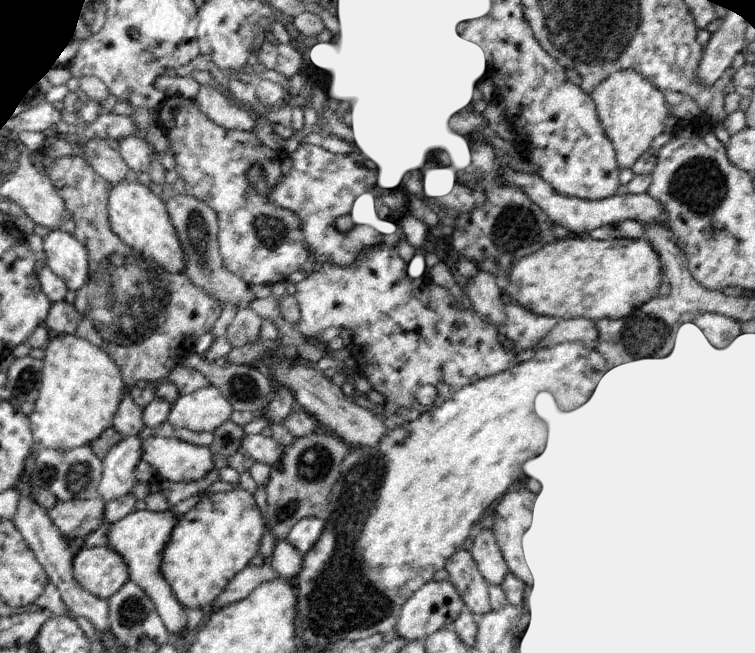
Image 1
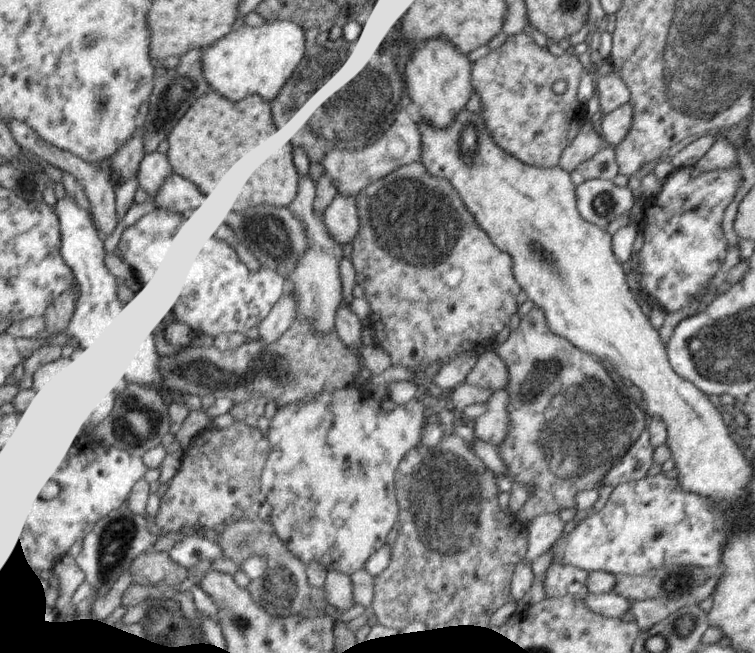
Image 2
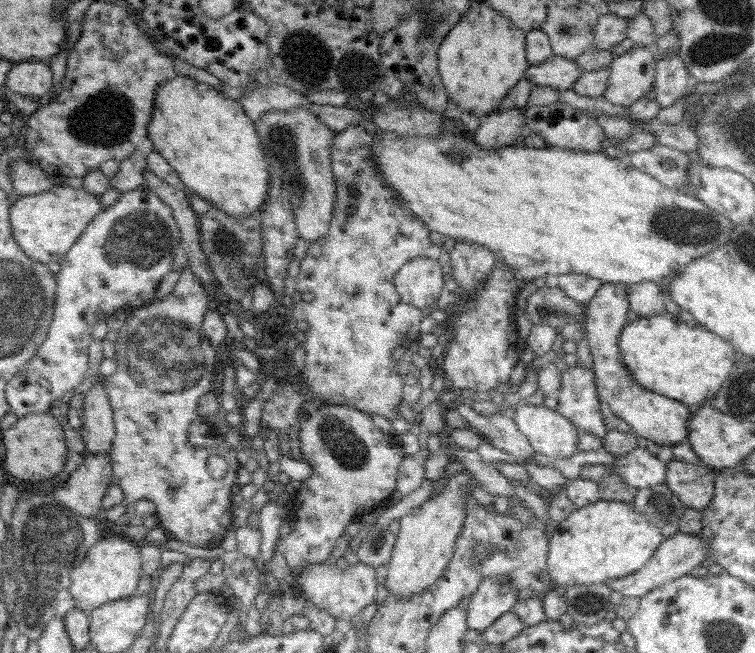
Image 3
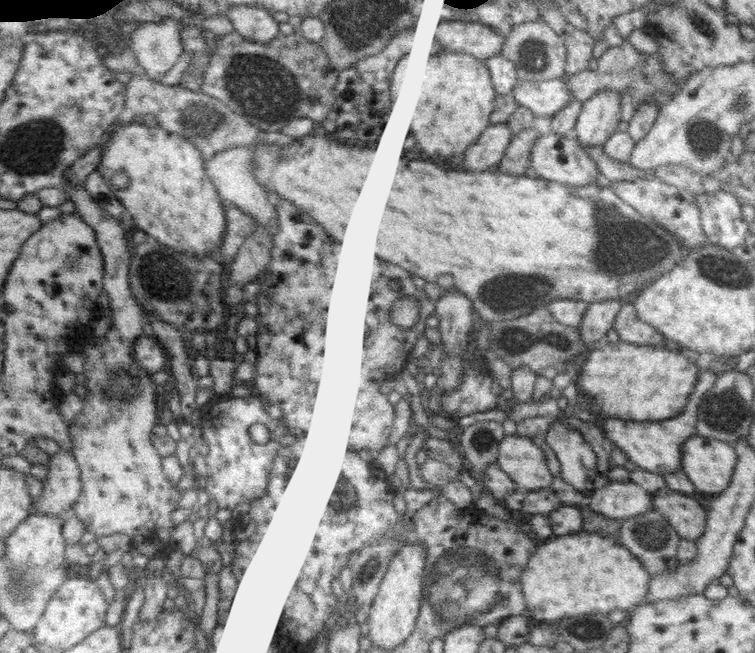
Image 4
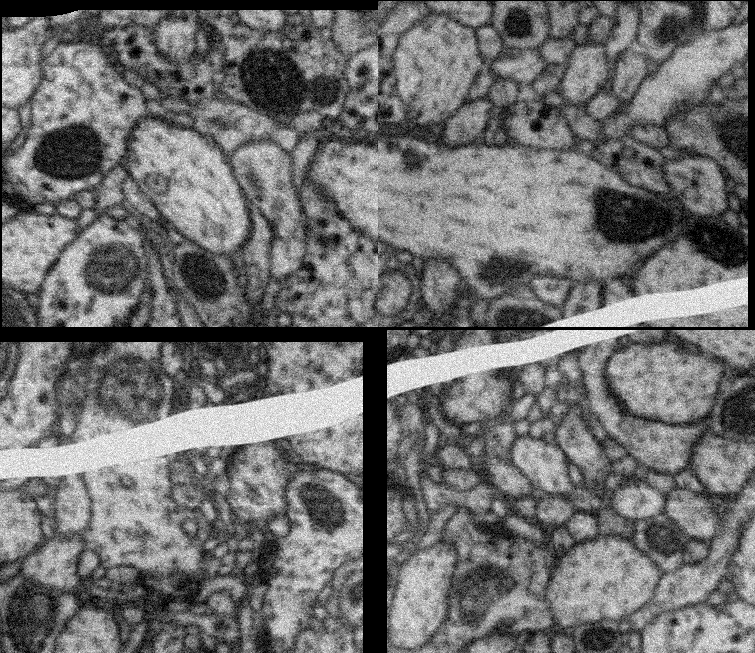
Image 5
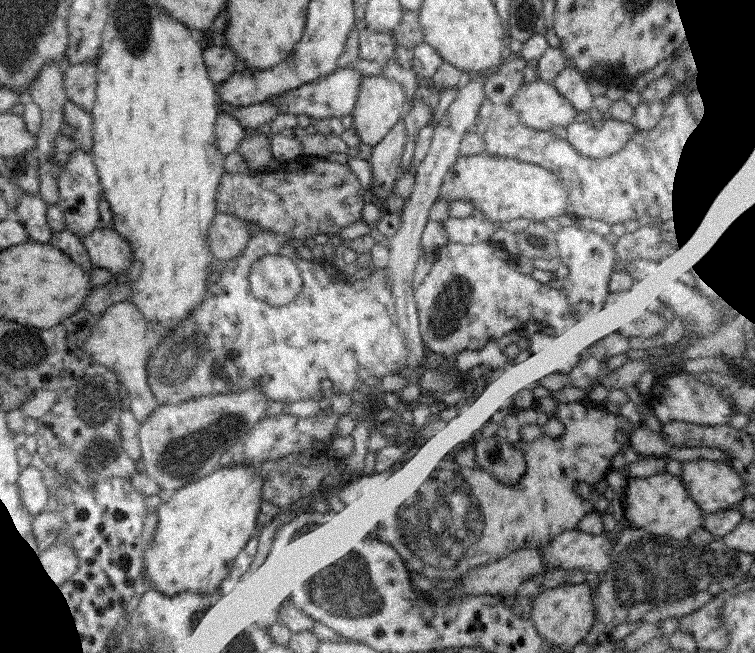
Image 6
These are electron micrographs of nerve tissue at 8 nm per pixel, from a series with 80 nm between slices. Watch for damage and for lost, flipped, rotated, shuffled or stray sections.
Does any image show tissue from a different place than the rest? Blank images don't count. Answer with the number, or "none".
2

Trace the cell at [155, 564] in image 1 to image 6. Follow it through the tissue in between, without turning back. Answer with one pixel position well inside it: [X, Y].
[332, 19]

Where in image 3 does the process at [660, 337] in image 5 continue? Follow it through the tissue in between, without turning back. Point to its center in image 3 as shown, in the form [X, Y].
[645, 298]

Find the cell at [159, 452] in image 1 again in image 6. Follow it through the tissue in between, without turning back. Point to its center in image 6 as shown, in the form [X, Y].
[334, 95]

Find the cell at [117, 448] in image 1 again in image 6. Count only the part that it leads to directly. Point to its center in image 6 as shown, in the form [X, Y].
[384, 12]

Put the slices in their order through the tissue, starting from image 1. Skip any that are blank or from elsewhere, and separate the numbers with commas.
1, 4, 5, 3, 6

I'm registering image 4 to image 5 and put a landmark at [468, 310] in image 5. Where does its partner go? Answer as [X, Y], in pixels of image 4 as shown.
[481, 332]

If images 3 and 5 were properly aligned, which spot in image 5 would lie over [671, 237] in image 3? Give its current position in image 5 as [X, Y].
[636, 232]

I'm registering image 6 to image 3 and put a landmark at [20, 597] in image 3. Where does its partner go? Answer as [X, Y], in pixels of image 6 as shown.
[714, 582]

